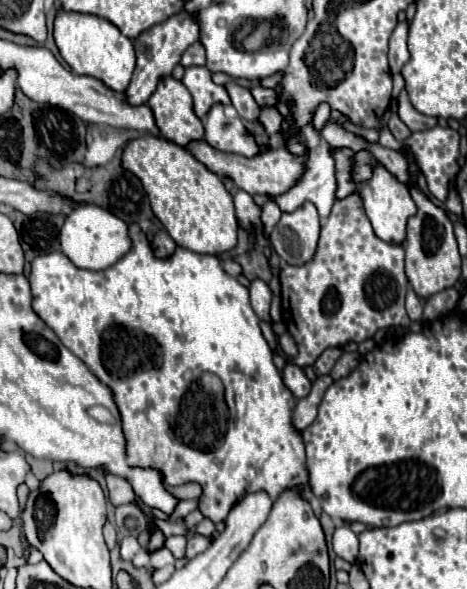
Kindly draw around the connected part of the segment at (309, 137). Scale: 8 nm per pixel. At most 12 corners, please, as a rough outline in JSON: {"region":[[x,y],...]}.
{"region":[[313,123],[299,127],[307,171],[289,191],[271,195],[281,213],[305,201],[327,219],[335,203],[331,145]]}

